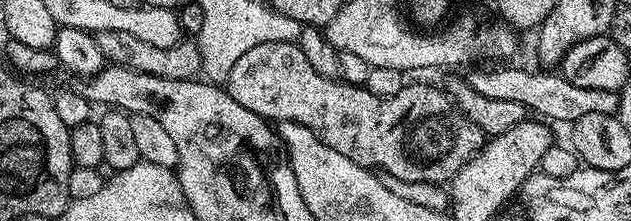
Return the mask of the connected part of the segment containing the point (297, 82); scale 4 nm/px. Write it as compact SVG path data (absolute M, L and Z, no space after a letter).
M268 42L251 48L251 52L244 54L235 68L231 68L223 88L235 104L243 104L243 108L255 112L260 118L277 124L294 122L303 128L311 128L327 148L335 148L335 152L347 156L347 160L355 160L355 164L370 168L379 166L380 171L405 181L448 183L472 158L478 157L487 141L484 131L457 109L444 89L407 84L395 92L395 96L380 98L364 86L319 76L297 42Z

